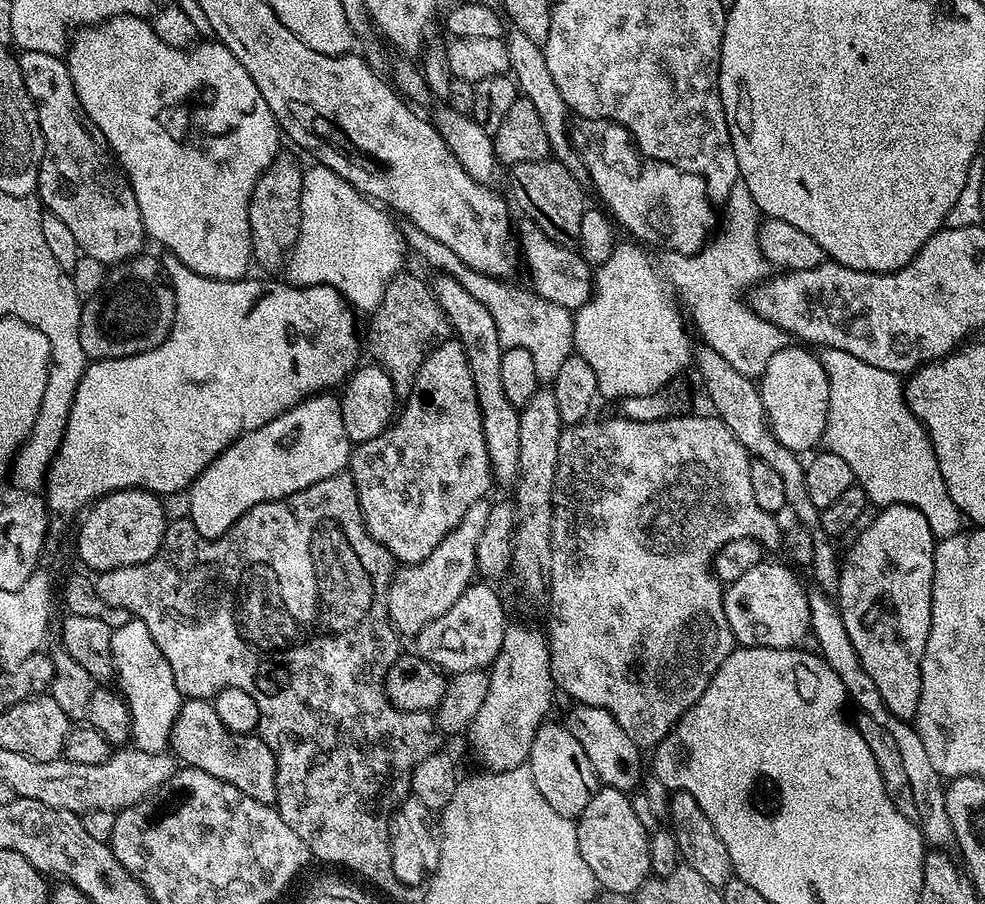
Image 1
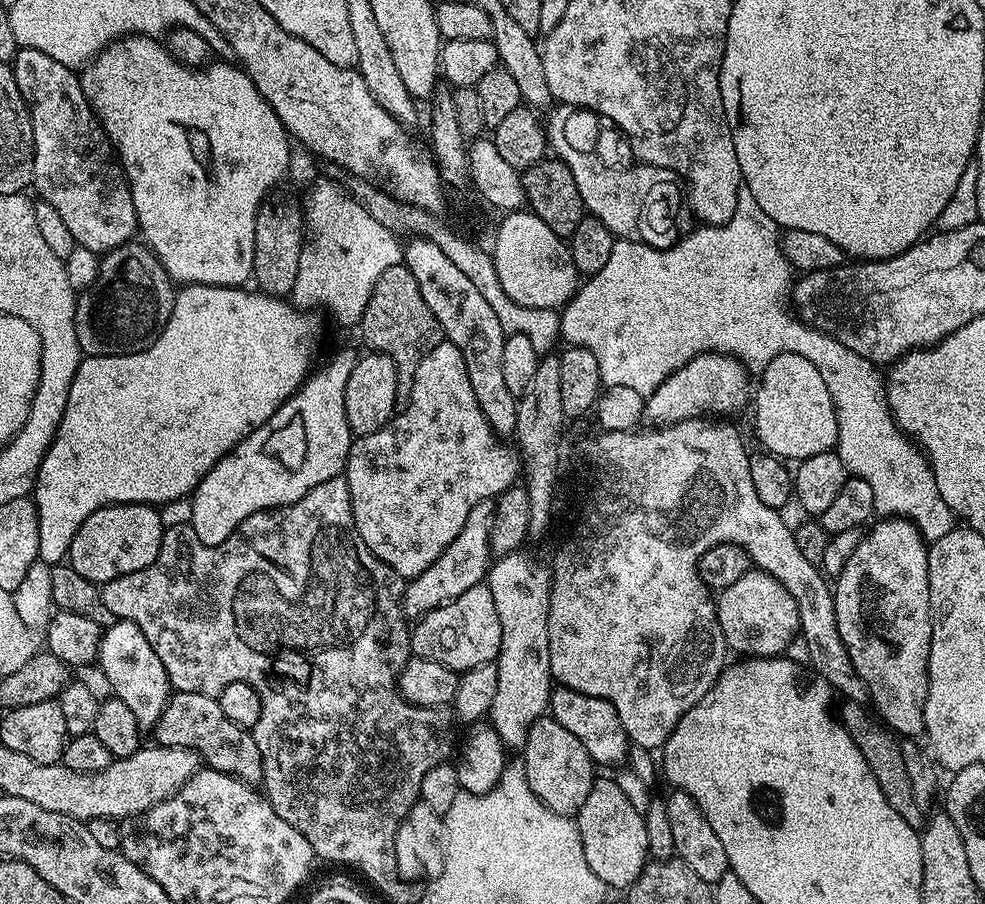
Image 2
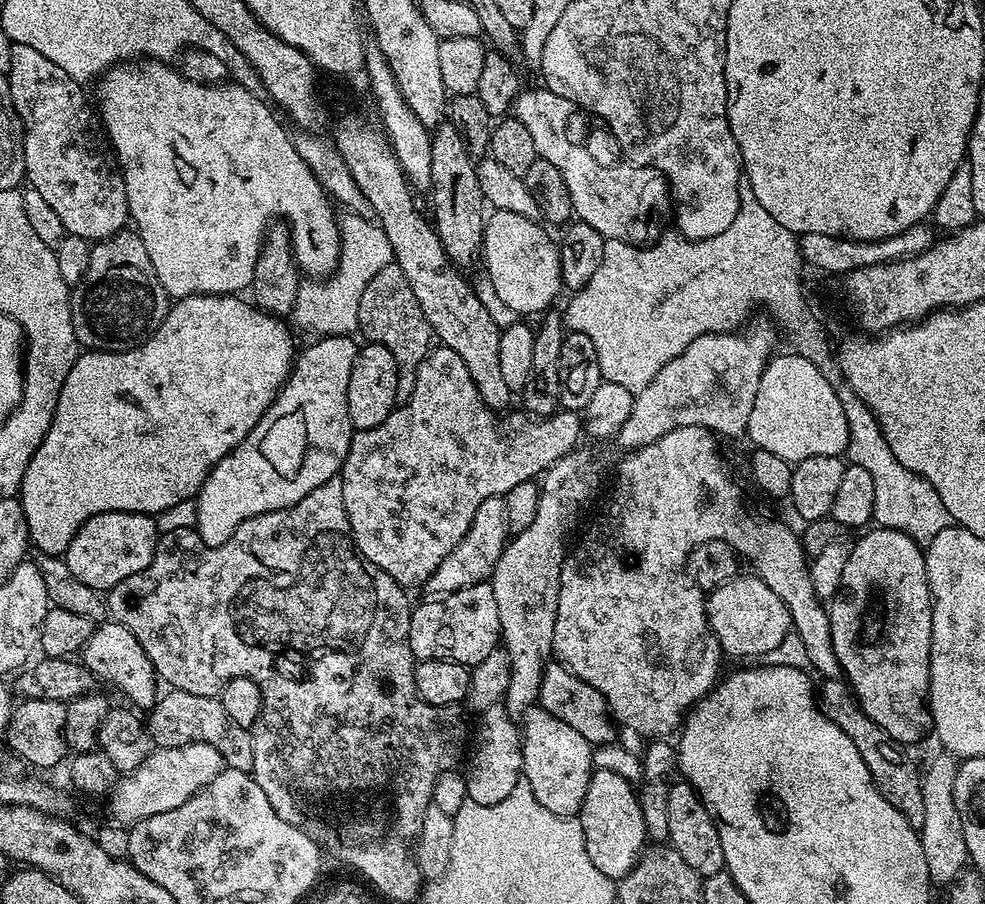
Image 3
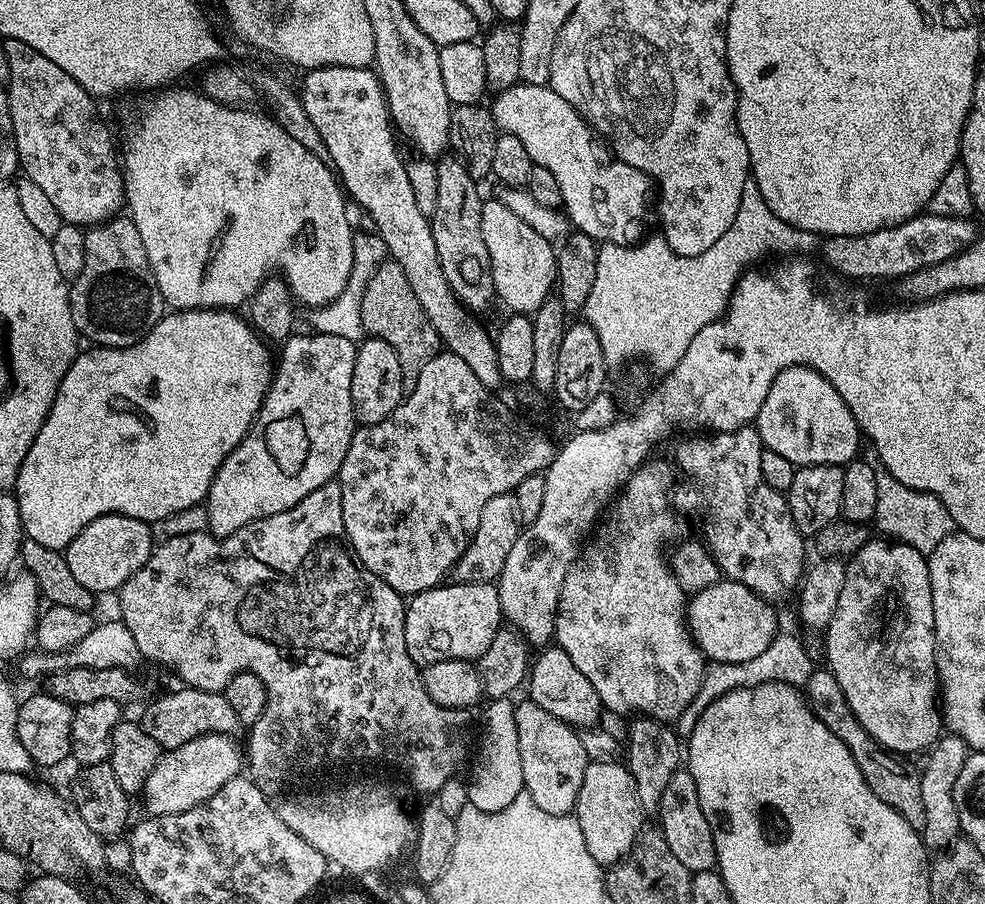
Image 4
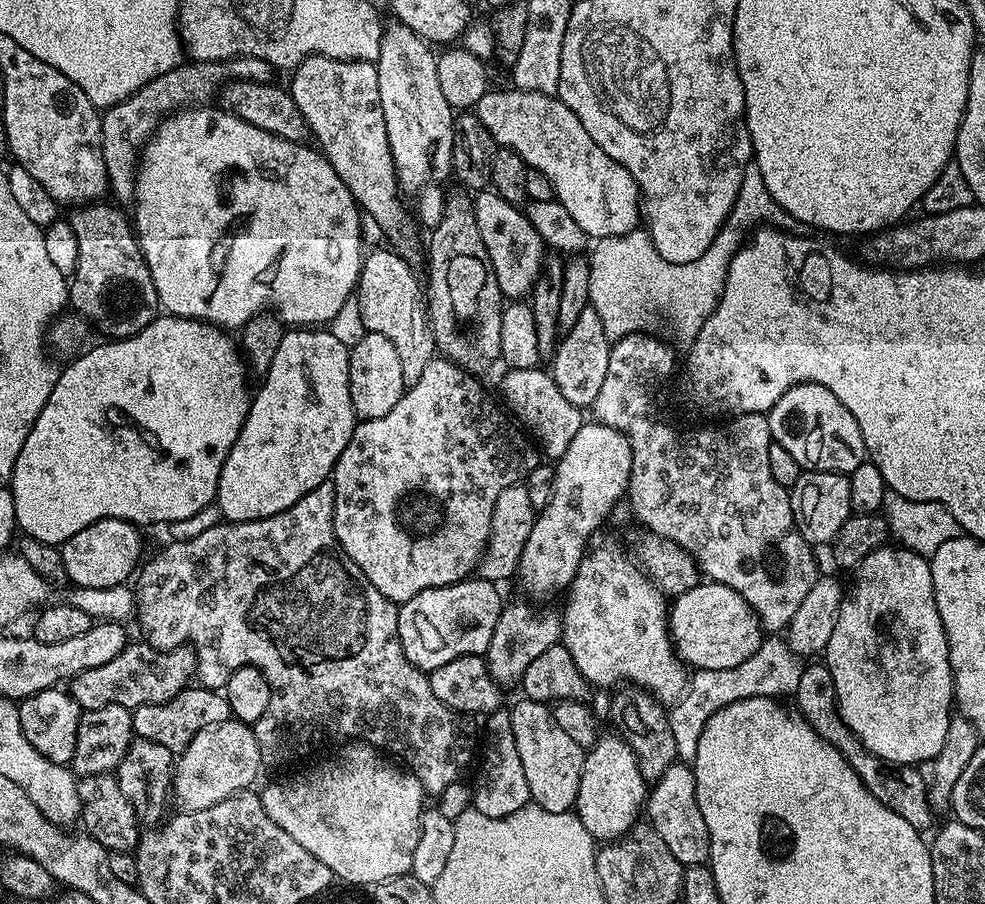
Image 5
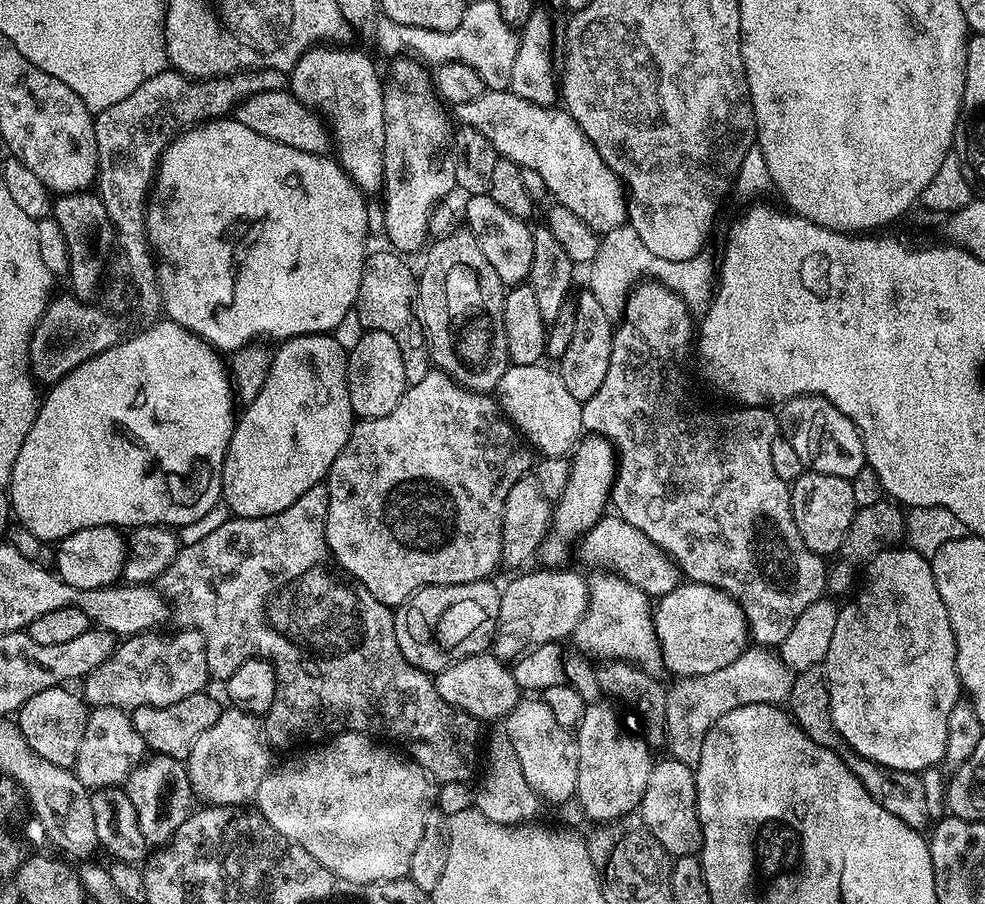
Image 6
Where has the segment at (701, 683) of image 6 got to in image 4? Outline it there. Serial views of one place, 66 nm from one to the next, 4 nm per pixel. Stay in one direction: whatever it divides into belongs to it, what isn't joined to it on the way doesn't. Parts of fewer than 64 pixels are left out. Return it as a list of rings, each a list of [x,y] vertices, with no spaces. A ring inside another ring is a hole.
[[[779,631],[771,640],[770,646],[762,650],[755,658],[750,658],[742,663],[722,663],[718,661],[709,661],[704,668],[702,685],[699,686],[698,694],[694,702],[680,715],[676,721],[677,733],[687,736],[692,732],[701,716],[702,710],[712,701],[716,701],[722,694],[730,690],[740,688],[753,688],[754,685],[768,684],[770,681],[789,684],[792,687],[802,688],[809,680],[810,674],[815,672],[816,664],[813,663],[809,652],[806,650],[803,642],[792,632]]]

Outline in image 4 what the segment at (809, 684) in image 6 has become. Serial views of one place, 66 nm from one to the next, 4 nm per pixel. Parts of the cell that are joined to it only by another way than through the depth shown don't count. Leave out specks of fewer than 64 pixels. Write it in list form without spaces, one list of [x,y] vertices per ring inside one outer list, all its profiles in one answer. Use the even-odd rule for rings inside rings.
[[[817,667],[805,682],[802,691],[818,722],[822,722],[822,726],[826,726],[830,734],[835,734],[842,738],[842,742],[846,742],[846,750],[854,754],[854,762],[858,762],[858,770],[862,770],[862,778],[866,778],[866,786],[870,786],[870,790],[874,790],[874,794],[878,794],[878,798],[882,798],[882,802],[886,802],[890,810],[898,810],[898,814],[902,814],[902,818],[906,818],[906,822],[910,822],[916,832],[923,833],[926,810],[922,803],[922,786],[917,765],[915,768],[908,761],[911,759],[889,752],[877,740],[870,738],[866,730],[862,730],[862,722],[854,718],[854,710],[850,710],[850,702],[846,702],[846,694],[842,686],[838,686],[838,678],[834,678],[834,674],[827,667]]]

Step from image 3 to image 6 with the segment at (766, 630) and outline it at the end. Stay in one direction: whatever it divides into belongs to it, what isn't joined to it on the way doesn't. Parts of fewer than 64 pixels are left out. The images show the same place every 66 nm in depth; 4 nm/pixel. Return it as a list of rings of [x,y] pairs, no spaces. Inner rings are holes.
[[[681,582],[677,588],[670,590],[665,596],[655,601],[652,621],[654,630],[658,634],[664,668],[672,671],[673,677],[676,678],[713,673],[714,670],[719,670],[722,666],[734,662],[750,644],[748,623],[738,602],[734,602],[734,598],[730,598],[722,590],[709,584]]]

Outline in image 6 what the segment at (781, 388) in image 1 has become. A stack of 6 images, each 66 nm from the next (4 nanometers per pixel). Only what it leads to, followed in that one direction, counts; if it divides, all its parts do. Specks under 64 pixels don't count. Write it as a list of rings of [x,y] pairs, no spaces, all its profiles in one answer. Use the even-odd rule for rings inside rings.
[[[796,396],[783,401],[778,408],[778,428],[802,458],[805,469],[852,480],[858,470],[866,467],[860,431],[824,396]]]

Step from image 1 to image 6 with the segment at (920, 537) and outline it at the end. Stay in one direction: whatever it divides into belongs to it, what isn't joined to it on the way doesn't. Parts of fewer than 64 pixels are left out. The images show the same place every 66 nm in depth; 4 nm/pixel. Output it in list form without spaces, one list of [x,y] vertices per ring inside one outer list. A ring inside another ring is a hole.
[[[897,546],[873,556],[866,568],[868,573],[863,573],[856,601],[839,609],[829,652],[822,663],[828,679],[830,714],[840,737],[862,758],[894,770],[923,774],[943,761],[946,722],[962,696],[950,614],[946,614],[946,602],[938,594],[929,557]]]

